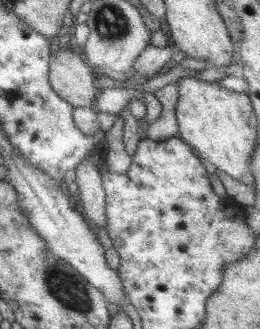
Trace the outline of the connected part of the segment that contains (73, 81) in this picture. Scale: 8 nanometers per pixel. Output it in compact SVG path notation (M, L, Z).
M60 48L55 56L52 55L49 68L49 83L60 98L66 99L75 108L94 108L97 95L101 89L96 74L97 71L90 69L90 66L84 62L75 48Z

